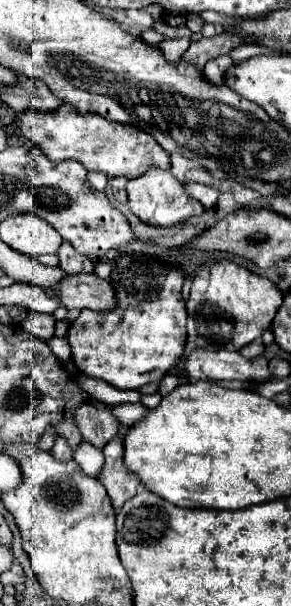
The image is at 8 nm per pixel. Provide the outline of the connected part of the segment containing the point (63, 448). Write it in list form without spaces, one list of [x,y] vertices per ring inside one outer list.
[[[57,438],[57,440],[55,440],[55,446],[53,446],[51,454],[53,454],[53,458],[59,460],[59,462],[69,462],[69,460],[73,460],[73,452],[71,452],[71,448],[67,446],[67,442],[65,442],[63,438]]]

